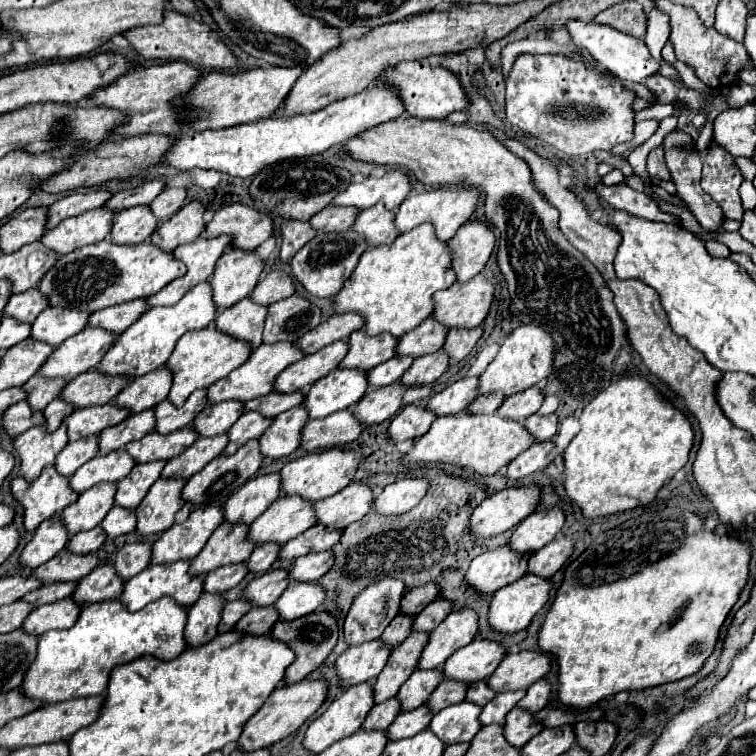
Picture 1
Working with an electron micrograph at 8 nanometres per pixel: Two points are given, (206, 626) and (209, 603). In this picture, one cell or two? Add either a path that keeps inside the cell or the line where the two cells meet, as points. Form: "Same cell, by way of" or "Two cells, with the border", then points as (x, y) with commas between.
Same cell, by way of (208, 622)

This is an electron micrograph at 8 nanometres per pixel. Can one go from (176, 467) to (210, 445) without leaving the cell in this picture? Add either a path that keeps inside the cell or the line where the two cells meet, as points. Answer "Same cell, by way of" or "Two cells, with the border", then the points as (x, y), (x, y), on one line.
Same cell, by way of (209, 451)

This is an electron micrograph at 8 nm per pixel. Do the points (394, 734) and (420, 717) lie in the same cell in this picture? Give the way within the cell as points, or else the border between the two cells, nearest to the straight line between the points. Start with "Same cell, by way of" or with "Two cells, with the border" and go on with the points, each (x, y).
Same cell, by way of (407, 719)

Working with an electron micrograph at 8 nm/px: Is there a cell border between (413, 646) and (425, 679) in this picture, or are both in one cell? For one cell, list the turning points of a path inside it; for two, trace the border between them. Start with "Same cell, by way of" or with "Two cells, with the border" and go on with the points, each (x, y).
Two cells, with the border (397, 697), (399, 690), (402, 688), (402, 685), (411, 677), (411, 674), (413, 674), (413, 672), (415, 672), (415, 670), (418, 669)

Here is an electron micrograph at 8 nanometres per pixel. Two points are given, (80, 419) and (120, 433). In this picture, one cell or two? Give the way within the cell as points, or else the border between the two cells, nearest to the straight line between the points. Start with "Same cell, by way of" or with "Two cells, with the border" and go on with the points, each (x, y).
Two cells, with the border (100, 434), (105, 428), (120, 424), (132, 415)

